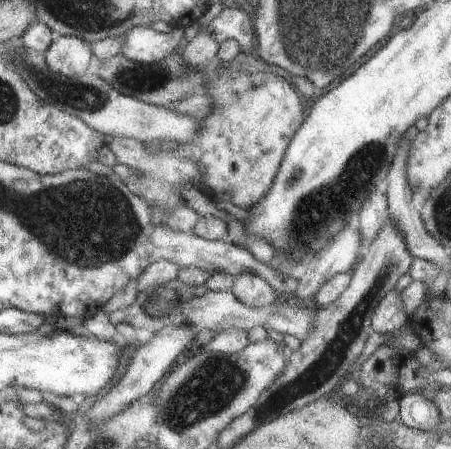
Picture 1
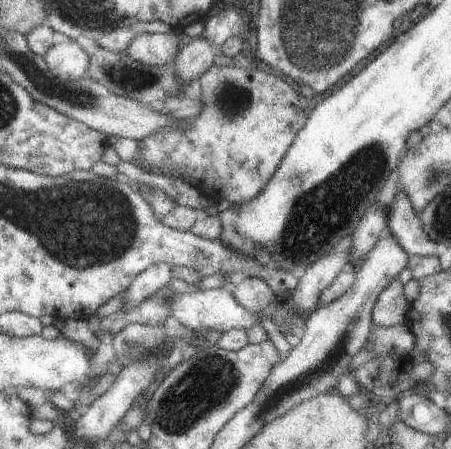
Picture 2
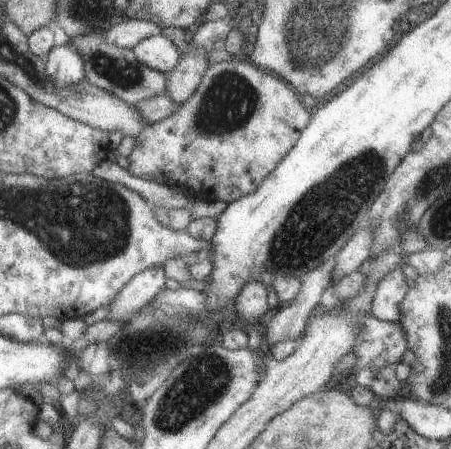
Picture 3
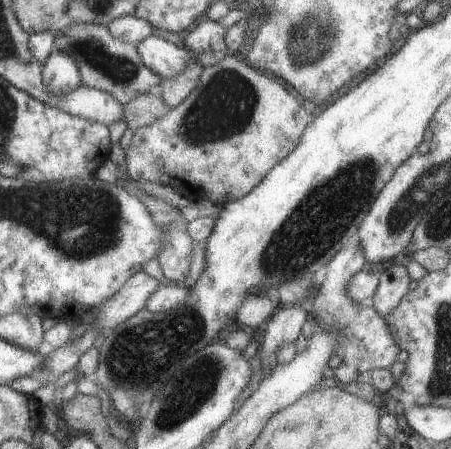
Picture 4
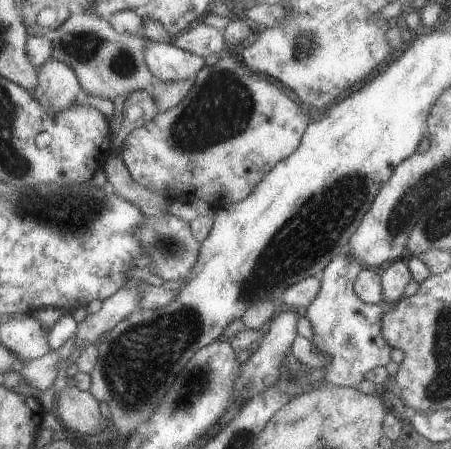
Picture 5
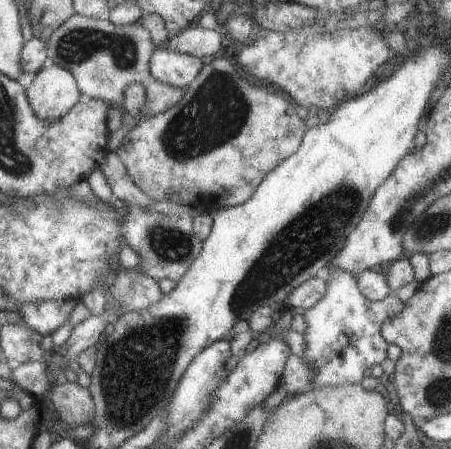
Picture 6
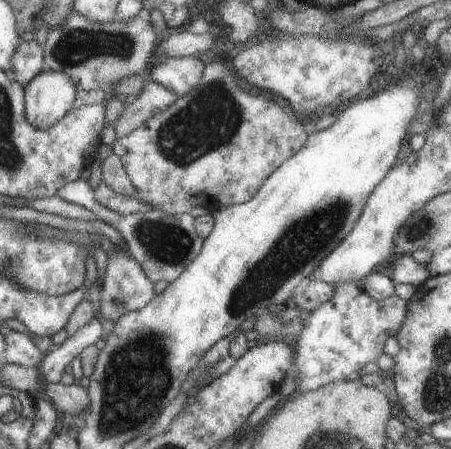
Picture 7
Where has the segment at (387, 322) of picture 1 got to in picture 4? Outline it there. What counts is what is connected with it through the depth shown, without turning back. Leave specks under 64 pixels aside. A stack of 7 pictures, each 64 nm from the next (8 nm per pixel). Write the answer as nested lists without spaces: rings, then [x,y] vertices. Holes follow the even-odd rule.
[[[389,264],[385,266],[385,270],[379,276],[379,286],[373,292],[371,298],[371,308],[377,312],[377,316],[387,318],[397,304],[401,304],[401,298],[409,292],[407,284],[411,282],[405,266],[397,266],[397,264]]]

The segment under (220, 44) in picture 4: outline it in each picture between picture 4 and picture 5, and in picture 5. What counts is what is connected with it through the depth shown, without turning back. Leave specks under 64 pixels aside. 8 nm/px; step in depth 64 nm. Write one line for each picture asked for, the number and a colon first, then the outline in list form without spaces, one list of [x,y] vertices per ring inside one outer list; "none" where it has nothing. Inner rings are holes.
5: [[[199,20],[193,26],[189,26],[183,34],[175,36],[171,44],[185,52],[205,58],[209,54],[219,54],[225,48],[225,38],[223,38],[223,30],[217,30]]]

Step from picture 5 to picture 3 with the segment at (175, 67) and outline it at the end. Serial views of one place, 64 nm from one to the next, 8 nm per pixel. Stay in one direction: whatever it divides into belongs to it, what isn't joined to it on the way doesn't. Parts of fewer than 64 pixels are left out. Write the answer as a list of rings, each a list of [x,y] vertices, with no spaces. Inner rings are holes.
[[[161,34],[139,40],[131,48],[131,52],[133,52],[135,62],[141,62],[163,74],[169,74],[175,68],[177,60],[181,58],[181,52],[171,44],[169,38],[165,38]]]

